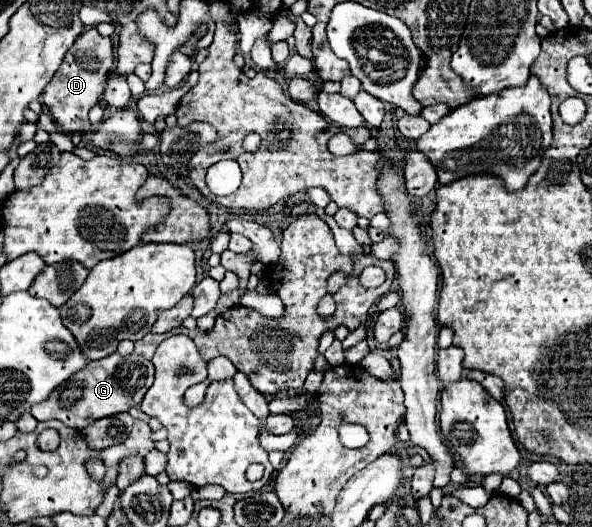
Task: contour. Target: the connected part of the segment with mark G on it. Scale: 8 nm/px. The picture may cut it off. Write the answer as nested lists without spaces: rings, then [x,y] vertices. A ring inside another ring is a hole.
[[[113,353],[99,361],[89,361],[85,369],[69,377],[65,385],[59,385],[59,389],[55,389],[47,401],[33,405],[31,415],[37,421],[59,419],[67,427],[83,429],[85,419],[101,419],[101,417],[117,415],[129,411],[133,405],[139,405],[147,389],[153,385],[153,371],[155,371],[153,363],[137,353],[131,353],[127,357]]]

